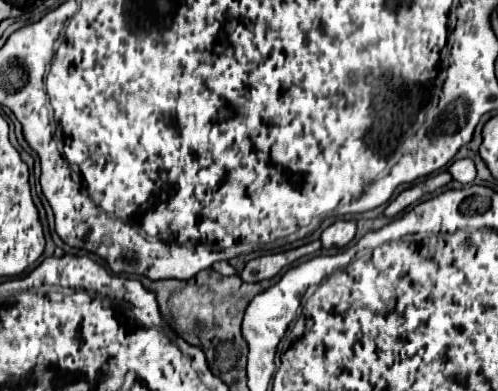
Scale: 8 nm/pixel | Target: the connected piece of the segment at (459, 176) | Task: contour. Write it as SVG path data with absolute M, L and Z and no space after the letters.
M469 158L453 160L453 164L449 166L449 172L451 172L453 180L457 180L461 184L471 184L475 178L475 164Z

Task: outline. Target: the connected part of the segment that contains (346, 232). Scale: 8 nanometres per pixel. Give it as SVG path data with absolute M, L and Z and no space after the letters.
M337 220L321 234L321 246L323 248L345 248L353 236L355 236L355 222L351 220Z

